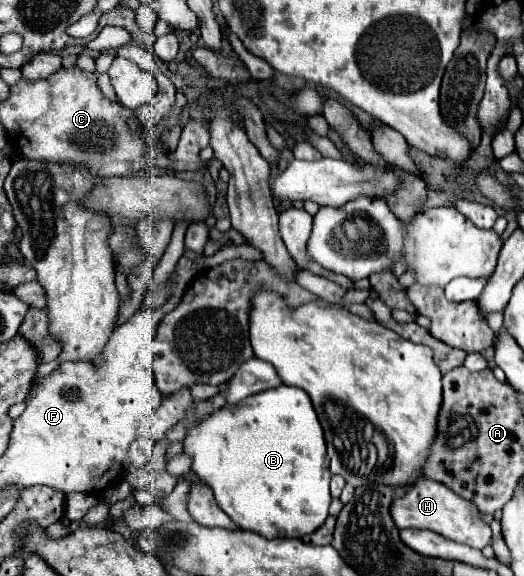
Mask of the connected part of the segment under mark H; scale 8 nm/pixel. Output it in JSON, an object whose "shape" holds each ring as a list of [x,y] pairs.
{"shape":[[[419,478],[419,484],[415,482],[403,498],[397,498],[391,506],[391,516],[401,530],[403,528],[429,528],[449,540],[467,544],[477,550],[485,548],[491,542],[491,528],[489,524],[481,520],[479,508],[473,502],[457,496],[445,484],[439,484],[429,478]]]}

